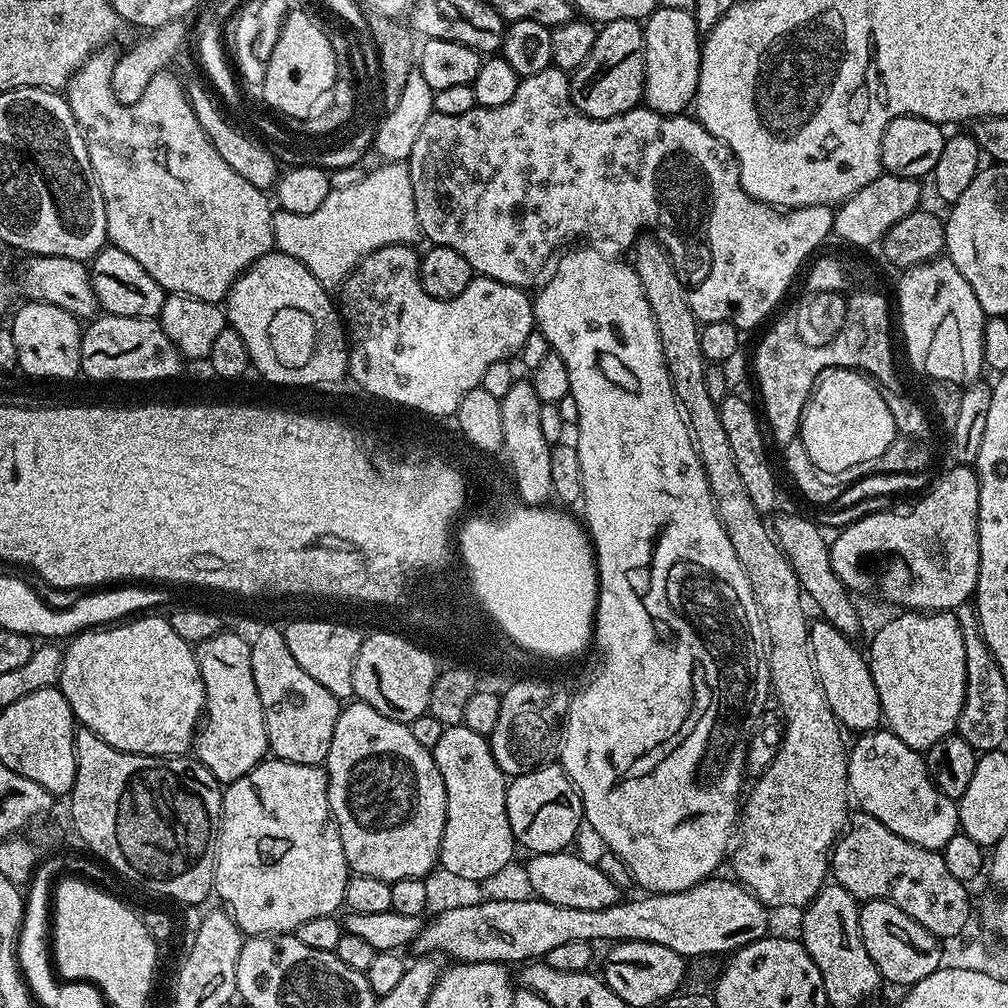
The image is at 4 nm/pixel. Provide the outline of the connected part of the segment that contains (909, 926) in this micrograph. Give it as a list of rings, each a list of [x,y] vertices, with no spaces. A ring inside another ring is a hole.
[[[865,900],[860,904],[860,933],[862,942],[866,942],[866,954],[870,954],[874,966],[887,983],[889,980],[892,984],[911,986],[922,982],[926,974],[934,974],[942,966],[942,944],[938,937],[889,900]]]

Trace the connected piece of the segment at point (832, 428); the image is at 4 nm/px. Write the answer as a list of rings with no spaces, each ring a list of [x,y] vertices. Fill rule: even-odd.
[[[828,368],[816,379],[816,385],[808,395],[800,419],[798,440],[804,444],[810,462],[818,471],[832,475],[847,470],[850,466],[868,466],[880,454],[885,454],[887,447],[897,438],[894,418],[890,415],[890,406],[886,406],[884,401],[884,392],[869,377],[851,368]]]

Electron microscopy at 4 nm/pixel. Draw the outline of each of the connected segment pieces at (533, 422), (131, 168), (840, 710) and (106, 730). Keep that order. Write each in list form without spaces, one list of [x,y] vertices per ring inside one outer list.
[[[517,379],[510,390],[500,400],[502,412],[503,455],[508,455],[508,464],[512,467],[512,480],[516,483],[516,492],[520,495],[521,505],[547,505],[552,496],[550,482],[550,445],[542,435],[538,415],[541,403],[534,386],[527,379]]]
[[[112,50],[93,52],[88,61],[72,75],[72,80],[68,83],[66,89],[66,99],[74,118],[78,122],[80,131],[84,133],[84,141],[90,154],[90,166],[94,170],[98,186],[102,190],[102,198],[106,206],[106,230],[108,231],[111,247],[126,250],[126,254],[130,254],[130,258],[135,258],[142,266],[142,270],[146,270],[146,274],[150,274],[150,278],[154,278],[154,282],[158,282],[158,286],[162,286],[165,293],[193,296],[202,302],[220,304],[227,297],[233,282],[255,260],[262,258],[267,252],[273,251],[273,205],[270,200],[270,205],[268,205],[268,200],[264,197],[267,195],[261,189],[250,186],[250,182],[246,182],[246,178],[242,178],[242,174],[230,170],[230,166],[226,166],[226,161],[222,159],[222,154],[218,154],[218,150],[214,150],[206,130],[202,130],[202,126],[194,114],[192,103],[188,101],[185,85],[183,83],[180,85],[179,78],[172,73],[172,70],[154,74],[154,78],[150,78],[150,86],[146,86],[146,94],[142,94],[142,98],[138,98],[138,102],[133,104],[118,102],[118,98],[114,98],[114,90],[110,86],[110,78],[114,74],[114,66],[118,56],[115,51],[113,53],[108,51]]]
[[[820,618],[809,627],[808,648],[812,651],[812,664],[816,668],[816,677],[822,694],[838,721],[841,729],[852,731],[852,734],[863,734],[879,729],[882,724],[880,699],[874,686],[874,678],[868,669],[865,653],[855,648],[853,641]]]
[[[144,614],[139,618],[117,623],[115,626],[104,626],[99,630],[83,631],[79,635],[71,637],[66,644],[68,648],[63,649],[64,661],[62,662],[62,674],[58,687],[77,721],[94,734],[98,734],[98,738],[102,738],[107,744],[117,748],[119,752],[135,752],[138,756],[182,756],[193,747],[194,733],[204,715],[204,683],[193,645],[178,638],[178,634],[174,634],[174,626],[170,626],[170,622],[163,615],[161,617],[152,615],[156,614]]]

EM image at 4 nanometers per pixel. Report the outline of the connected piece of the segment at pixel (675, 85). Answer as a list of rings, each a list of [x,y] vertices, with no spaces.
[[[657,7],[642,24],[644,30],[644,94],[643,103],[664,116],[683,113],[696,98],[700,78],[702,34],[696,29],[691,12]]]

